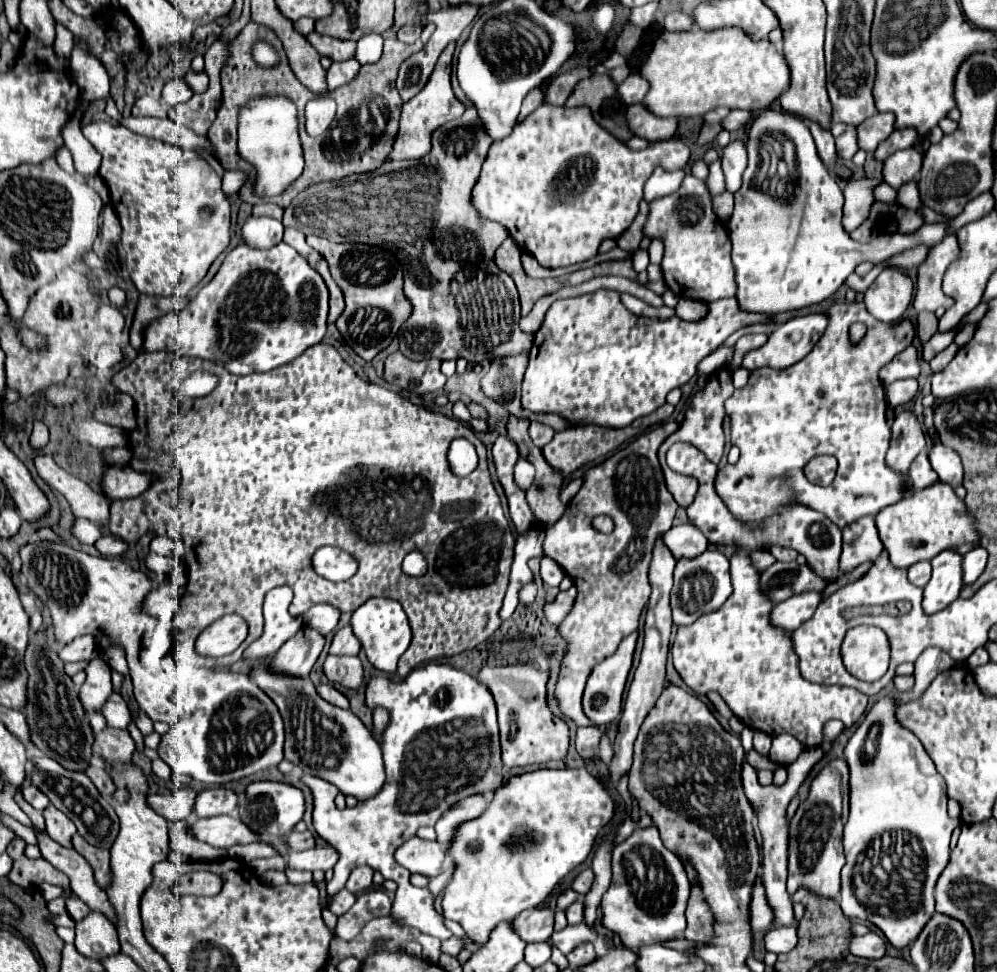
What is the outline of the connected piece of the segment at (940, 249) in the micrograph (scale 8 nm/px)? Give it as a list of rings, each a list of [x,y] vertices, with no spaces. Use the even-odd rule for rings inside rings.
[[[945,238],[941,244],[933,246],[929,250],[927,260],[917,268],[917,284],[915,284],[915,298],[913,308],[917,312],[927,310],[935,312],[937,308],[949,308],[953,300],[943,294],[941,290],[941,278],[947,266],[957,260],[959,256],[959,244],[957,238]],[[937,292],[941,294],[941,302],[937,302]]]

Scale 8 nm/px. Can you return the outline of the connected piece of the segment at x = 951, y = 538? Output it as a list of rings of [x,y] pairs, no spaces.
[[[943,482],[911,492],[897,504],[881,510],[875,520],[891,564],[897,568],[909,568],[921,560],[933,560],[943,550],[953,550],[963,556],[963,552],[979,548],[981,536],[975,526],[975,518],[969,516],[965,502],[955,496],[953,488]]]

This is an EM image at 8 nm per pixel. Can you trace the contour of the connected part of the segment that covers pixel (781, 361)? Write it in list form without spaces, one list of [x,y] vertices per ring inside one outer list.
[[[805,314],[805,316],[795,316],[791,320],[787,320],[785,324],[777,326],[777,330],[769,336],[767,344],[747,352],[743,356],[741,366],[747,370],[755,370],[761,366],[771,366],[771,368],[789,368],[793,364],[797,364],[799,360],[803,360],[815,346],[815,342],[821,338],[821,334],[827,328],[827,316],[825,314]]]

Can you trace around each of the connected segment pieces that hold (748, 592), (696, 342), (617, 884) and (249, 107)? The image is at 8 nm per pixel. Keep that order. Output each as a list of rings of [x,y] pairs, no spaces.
[[[739,548],[731,556],[731,580],[733,580],[733,594],[717,612],[709,612],[701,618],[697,618],[689,626],[679,626],[677,636],[671,648],[675,670],[681,674],[683,682],[697,694],[707,694],[709,690],[715,690],[721,694],[721,698],[727,702],[727,706],[733,710],[737,718],[745,718],[747,726],[755,730],[763,730],[765,734],[779,736],[779,734],[791,734],[797,738],[805,748],[817,748],[821,746],[825,752],[831,750],[831,742],[825,744],[823,740],[823,726],[825,722],[837,718],[845,724],[845,728],[851,728],[861,714],[865,712],[867,704],[833,704],[833,688],[821,688],[811,686],[807,680],[799,674],[799,659],[793,650],[791,632],[785,632],[783,628],[777,628],[771,624],[771,610],[773,602],[765,592],[761,592],[759,578],[761,572],[753,566],[749,558],[749,550]]]
[[[597,290],[585,296],[557,300],[535,334],[535,342],[529,352],[529,368],[523,380],[523,406],[531,412],[555,412],[567,418],[573,426],[597,424],[623,428],[635,418],[647,416],[665,404],[665,396],[673,388],[687,384],[697,374],[699,362],[723,346],[735,330],[757,322],[771,322],[771,318],[743,312],[735,298],[711,302],[709,314],[701,322],[685,322],[679,316],[665,320],[635,316],[623,306],[619,292],[615,290]]]
[[[657,826],[639,828],[625,842],[621,842],[613,850],[611,868],[613,868],[613,880],[601,900],[601,924],[607,930],[619,934],[625,948],[637,950],[641,946],[663,944],[663,942],[673,940],[677,934],[681,934],[685,930],[685,926],[687,926],[685,908],[687,908],[691,884],[687,882],[683,864],[677,860],[677,856],[673,852],[669,852],[669,848],[663,846]]]
[[[281,94],[249,100],[239,110],[239,154],[257,170],[255,194],[279,196],[303,172],[297,106],[293,104],[293,100]]]

